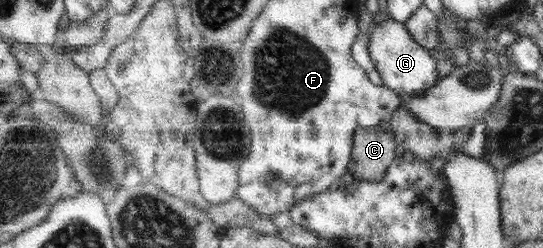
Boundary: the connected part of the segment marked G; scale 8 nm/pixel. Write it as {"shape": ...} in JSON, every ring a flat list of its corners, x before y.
{"shape":[[391,16,383,21,372,24,369,34,369,50,386,86,401,96,427,93,439,81,437,61,431,50,426,48,413,37,405,23,392,19]]}

